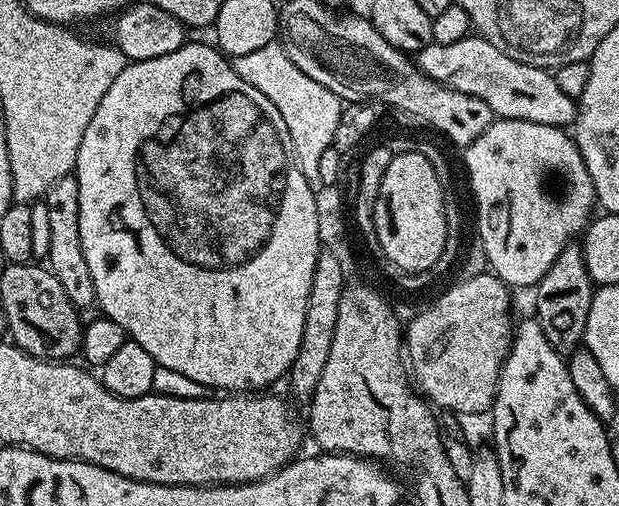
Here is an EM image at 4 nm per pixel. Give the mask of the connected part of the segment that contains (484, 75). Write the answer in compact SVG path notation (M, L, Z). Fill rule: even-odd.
M469 34L453 44L427 44L418 53L418 67L425 76L437 80L438 83L444 84L448 88L453 88L455 92L470 94L474 98L486 102L486 106L490 106L490 110L497 117L506 120L525 120L526 122L549 124L555 128L564 128L575 121L578 111L577 101L562 92L551 71L535 68L510 58L501 50L499 44L492 44L479 34Z

